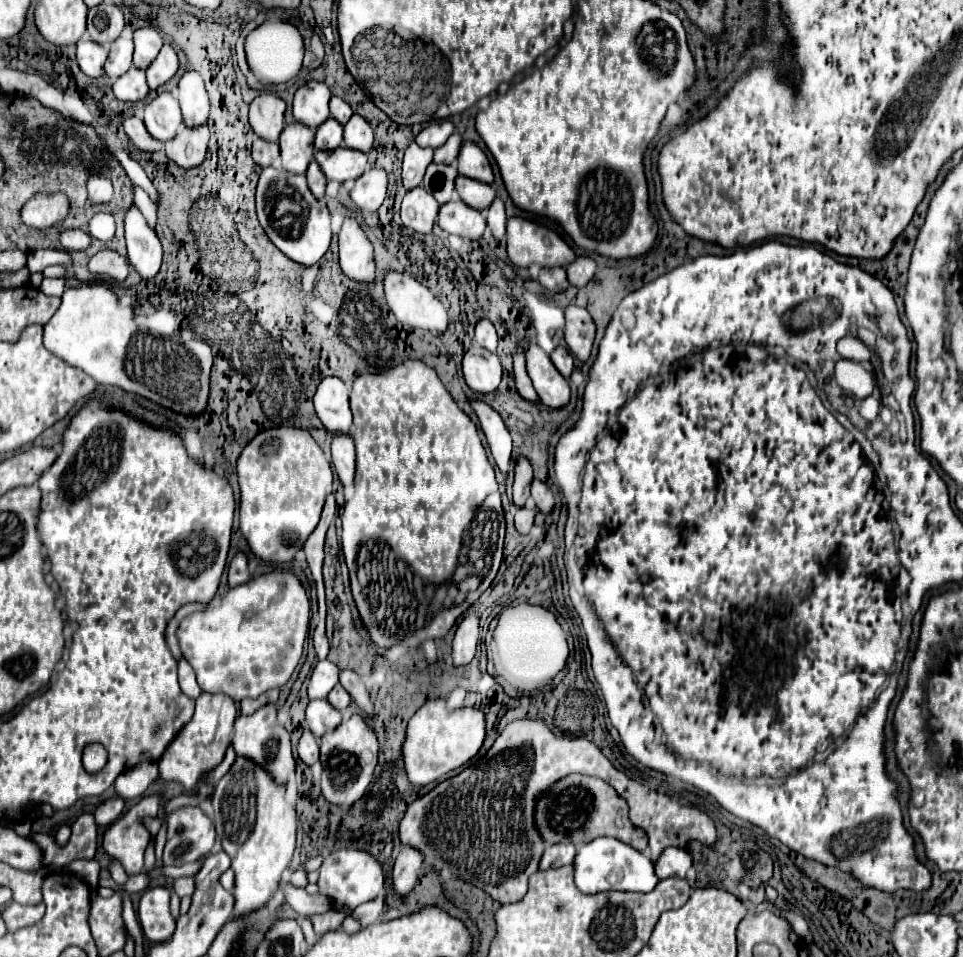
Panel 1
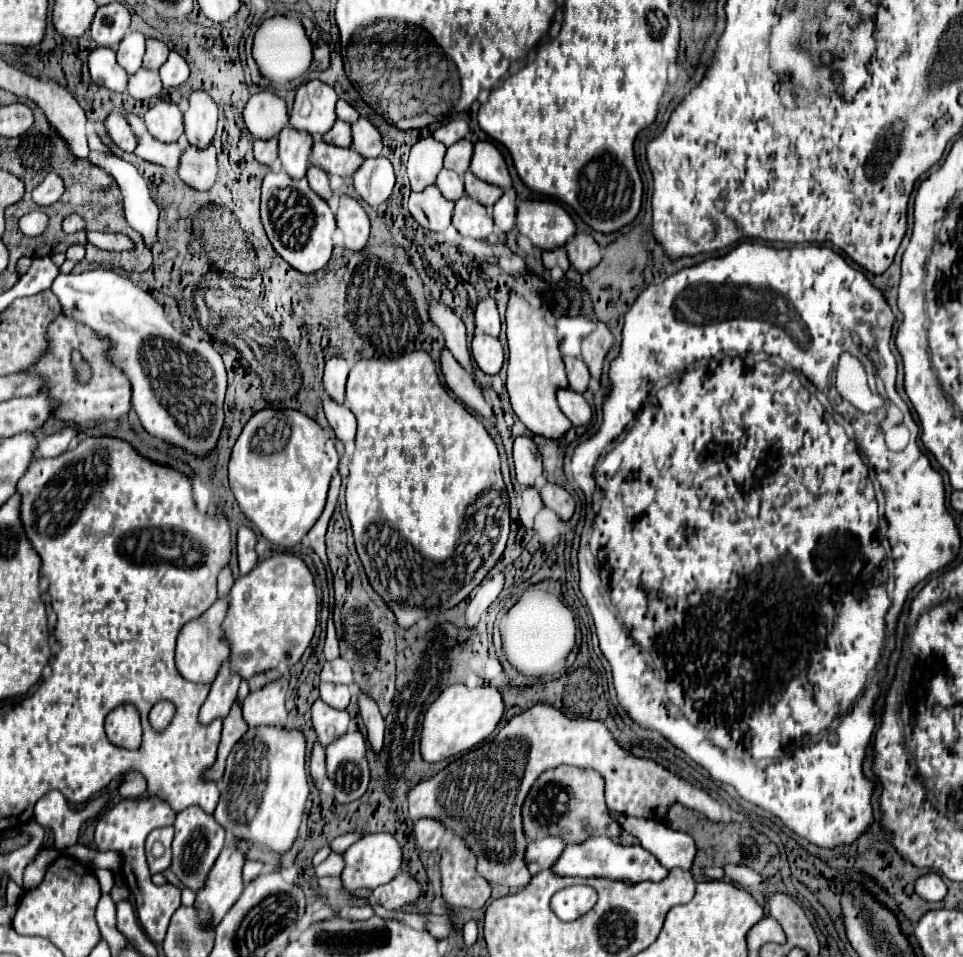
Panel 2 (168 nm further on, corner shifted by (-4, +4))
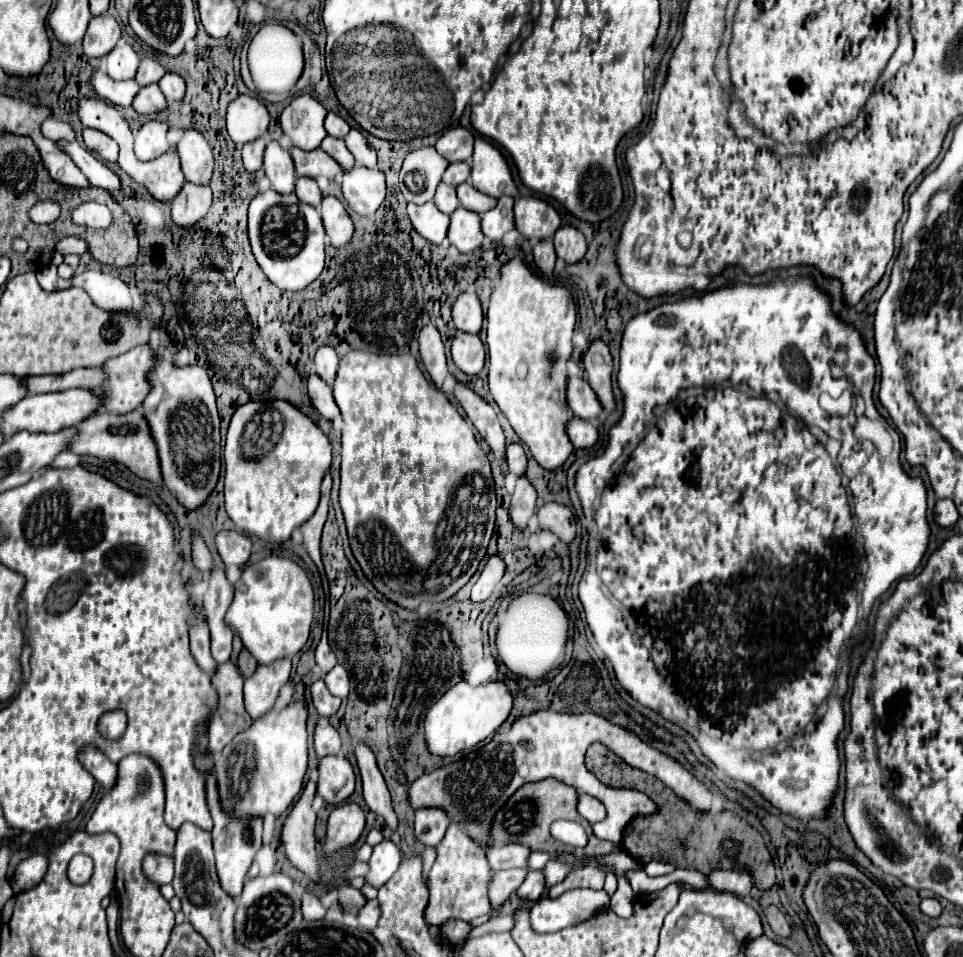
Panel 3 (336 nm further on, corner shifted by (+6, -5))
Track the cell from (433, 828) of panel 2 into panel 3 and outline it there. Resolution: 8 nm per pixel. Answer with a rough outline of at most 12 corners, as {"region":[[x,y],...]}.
{"region":[[436,809],[416,811],[414,835],[436,847],[448,817]]}

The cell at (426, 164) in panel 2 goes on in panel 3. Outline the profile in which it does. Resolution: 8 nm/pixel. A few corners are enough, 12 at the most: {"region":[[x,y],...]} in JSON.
{"region":[[434,147],[410,151],[400,191],[418,205],[430,201],[448,161]]}

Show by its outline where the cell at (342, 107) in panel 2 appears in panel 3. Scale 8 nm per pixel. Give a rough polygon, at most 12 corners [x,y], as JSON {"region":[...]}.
{"region":[[328,113],[326,131],[344,139],[350,125],[336,113]]}

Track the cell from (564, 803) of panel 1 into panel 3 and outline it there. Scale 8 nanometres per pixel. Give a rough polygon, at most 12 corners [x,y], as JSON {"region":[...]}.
{"region":[[558,779],[522,785],[498,811],[492,843],[602,857],[620,847],[588,837],[570,847],[550,835],[556,819],[584,819],[578,789]]}

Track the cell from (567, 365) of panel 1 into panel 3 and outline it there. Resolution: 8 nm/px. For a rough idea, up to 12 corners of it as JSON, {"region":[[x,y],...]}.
{"region":[[568,377],[566,399],[576,417],[596,419],[596,393],[582,377]]}

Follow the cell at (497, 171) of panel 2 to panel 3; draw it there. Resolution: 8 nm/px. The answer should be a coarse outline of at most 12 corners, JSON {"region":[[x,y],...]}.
{"region":[[474,141],[470,183],[496,199],[518,193],[504,155]]}

